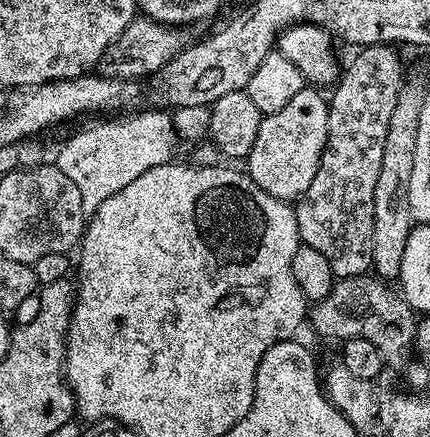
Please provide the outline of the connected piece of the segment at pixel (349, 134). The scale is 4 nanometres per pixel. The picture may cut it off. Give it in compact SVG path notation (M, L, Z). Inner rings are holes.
M373 44L370 48L362 48L356 54L357 57L354 58L353 61L350 62L349 65L344 65L343 71L340 73L339 79L332 89L333 96L330 95L328 97L329 102L329 113L327 114L327 142L325 143L325 149L323 150L323 154L321 155L321 161L319 162L319 166L315 170L315 178L311 178L311 186L307 186L307 190L303 193L295 204L295 211L297 214L297 225L299 226L299 234L301 235L301 244L306 244L307 246L311 246L311 250L319 250L319 254L323 254L323 258L327 258L327 262L331 266L331 270L333 271L334 277L344 278L346 276L363 276L366 275L373 267L373 231L375 230L375 182L379 182L379 169L383 163L383 146L387 146L387 125L391 122L391 113L395 110L395 102L397 101L397 95L399 94L399 90L401 89L403 83L403 75L401 76L401 56L396 47L391 44Z

